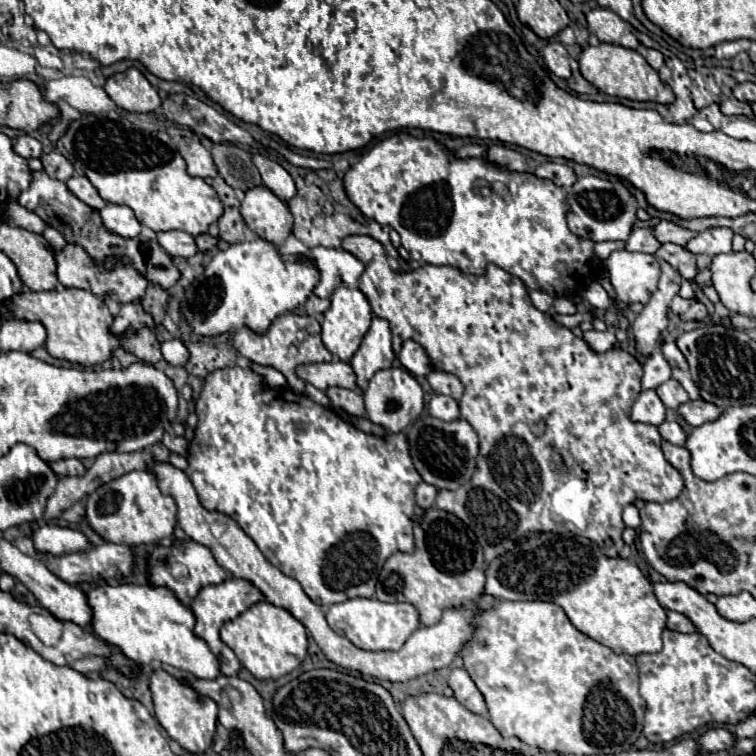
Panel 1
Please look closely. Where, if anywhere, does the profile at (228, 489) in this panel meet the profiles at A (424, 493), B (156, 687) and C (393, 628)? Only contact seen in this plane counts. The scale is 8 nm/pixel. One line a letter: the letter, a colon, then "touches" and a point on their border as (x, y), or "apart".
A: touches (414, 496)
B: apart
C: touches (349, 599)

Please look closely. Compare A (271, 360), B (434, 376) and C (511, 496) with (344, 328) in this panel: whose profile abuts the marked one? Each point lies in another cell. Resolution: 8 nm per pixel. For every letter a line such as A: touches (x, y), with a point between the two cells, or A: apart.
A: touches (322, 341)
B: apart
C: touches (366, 299)

